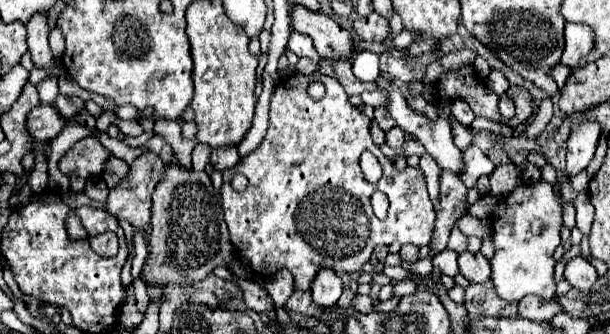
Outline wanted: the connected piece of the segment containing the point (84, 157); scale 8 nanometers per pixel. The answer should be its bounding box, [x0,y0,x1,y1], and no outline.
[58,136,110,178]

